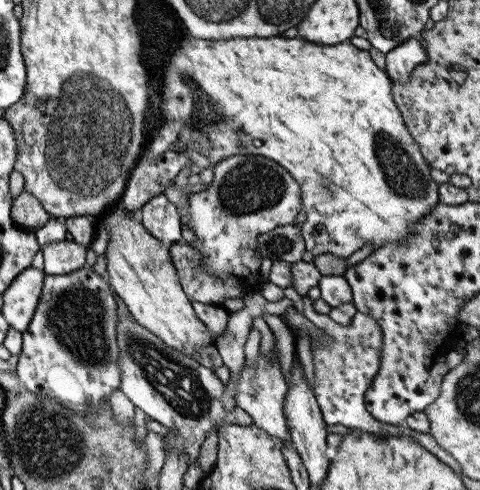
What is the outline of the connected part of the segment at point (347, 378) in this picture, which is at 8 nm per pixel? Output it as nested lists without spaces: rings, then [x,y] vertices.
[[[309,296],[303,297],[304,307],[302,312],[304,316],[317,328],[321,328],[325,334],[331,336],[333,340],[328,346],[318,345],[313,348],[311,352],[312,364],[314,365],[314,391],[313,394],[316,397],[317,403],[321,408],[321,413],[323,414],[324,422],[329,424],[342,424],[342,426],[347,426],[350,429],[360,429],[367,433],[374,433],[379,435],[400,435],[406,434],[415,441],[417,441],[424,449],[427,449],[430,453],[433,453],[440,461],[444,462],[448,467],[451,467],[455,473],[461,473],[461,466],[458,461],[449,453],[442,448],[434,437],[429,433],[421,433],[412,430],[409,426],[386,424],[386,422],[380,422],[376,420],[364,406],[366,397],[366,390],[368,386],[372,386],[371,382],[375,379],[376,373],[379,371],[380,364],[380,353],[381,344],[383,343],[382,329],[380,325],[369,315],[363,312],[357,312],[352,319],[352,322],[348,326],[342,326],[341,324],[336,324],[327,313],[322,313],[321,311],[315,310],[313,307],[313,300]]]

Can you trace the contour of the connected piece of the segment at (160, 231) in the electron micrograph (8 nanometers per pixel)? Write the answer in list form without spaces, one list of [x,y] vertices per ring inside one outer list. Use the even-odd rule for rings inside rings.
[[[162,193],[151,198],[140,210],[144,228],[169,246],[182,241],[182,223],[178,208]]]

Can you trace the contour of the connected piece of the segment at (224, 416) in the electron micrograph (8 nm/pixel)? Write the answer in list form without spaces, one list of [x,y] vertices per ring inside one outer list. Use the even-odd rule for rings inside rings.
[[[122,306],[122,310],[117,310],[117,343],[119,350],[117,365],[121,370],[120,391],[124,392],[135,407],[141,408],[148,418],[170,428],[170,432],[166,434],[169,436],[166,445],[169,446],[169,451],[188,455],[189,466],[194,461],[198,461],[203,442],[215,426],[221,427],[229,424],[250,426],[250,416],[246,416],[242,408],[236,407],[236,412],[234,410],[227,411],[224,408],[221,398],[224,394],[225,384],[218,379],[214,370],[200,365],[192,357],[169,347],[147,328],[140,326],[134,317],[126,312],[124,306]]]

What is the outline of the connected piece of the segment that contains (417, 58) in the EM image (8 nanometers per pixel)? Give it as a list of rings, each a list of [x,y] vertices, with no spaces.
[[[413,36],[399,44],[394,50],[386,53],[386,68],[384,72],[389,76],[393,85],[397,82],[406,82],[410,73],[417,64],[427,59],[424,47],[422,46],[419,36]]]

